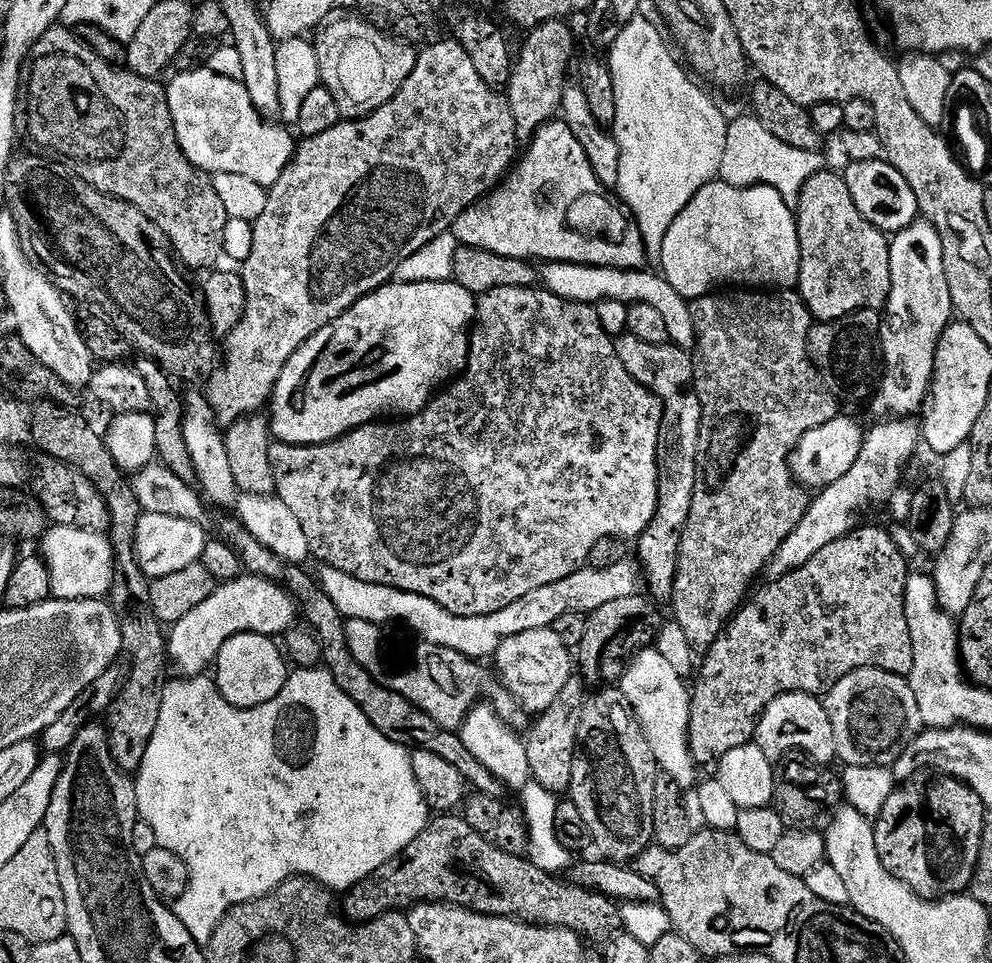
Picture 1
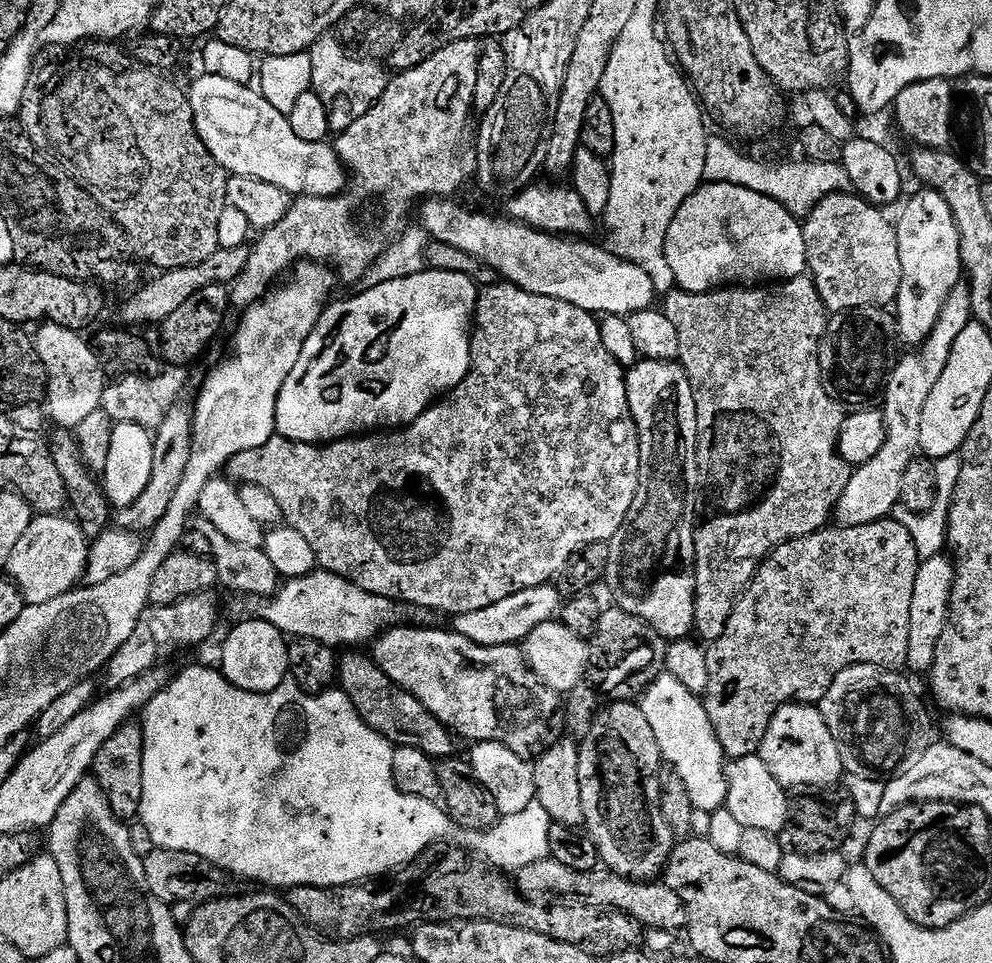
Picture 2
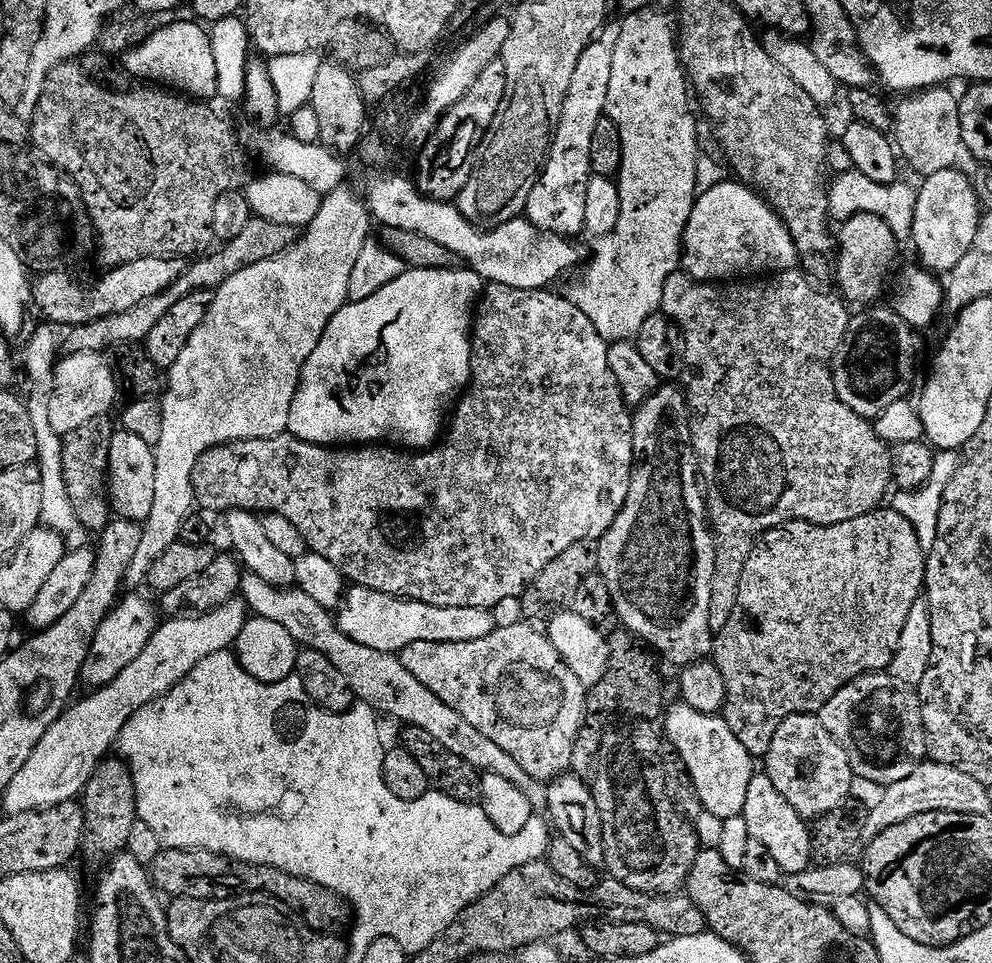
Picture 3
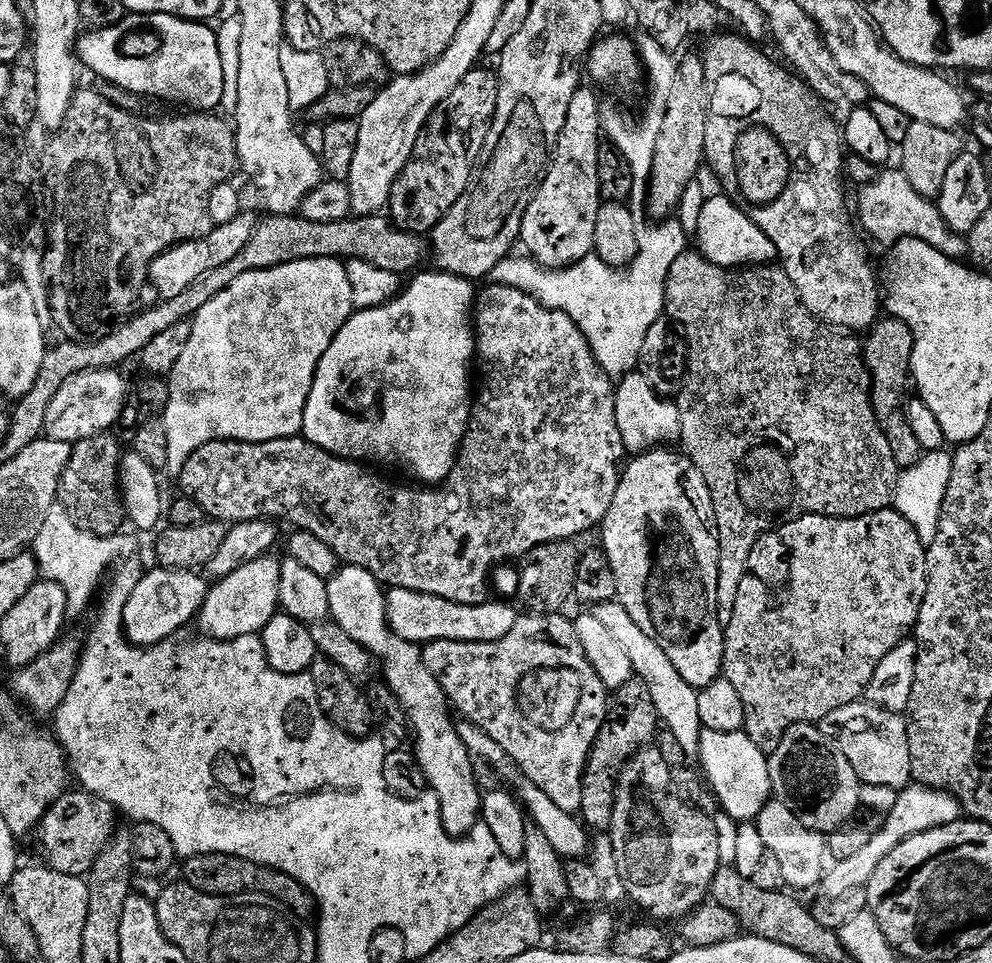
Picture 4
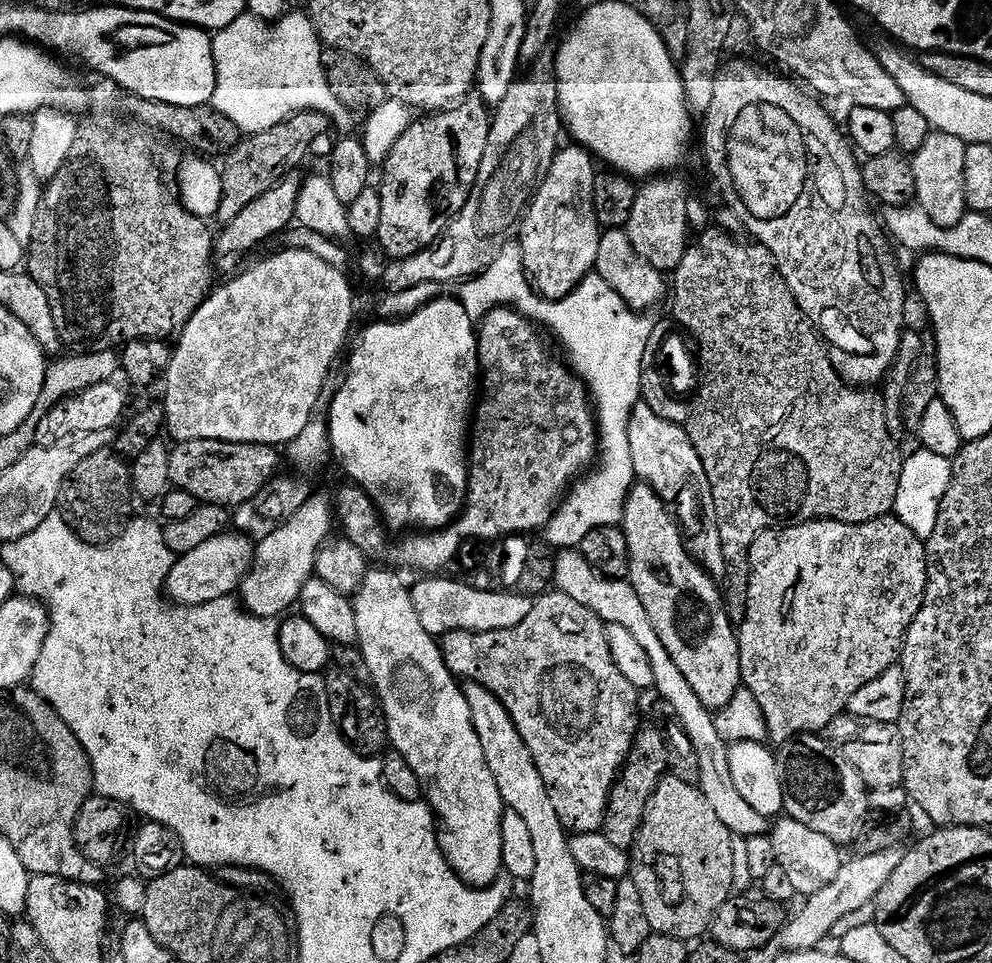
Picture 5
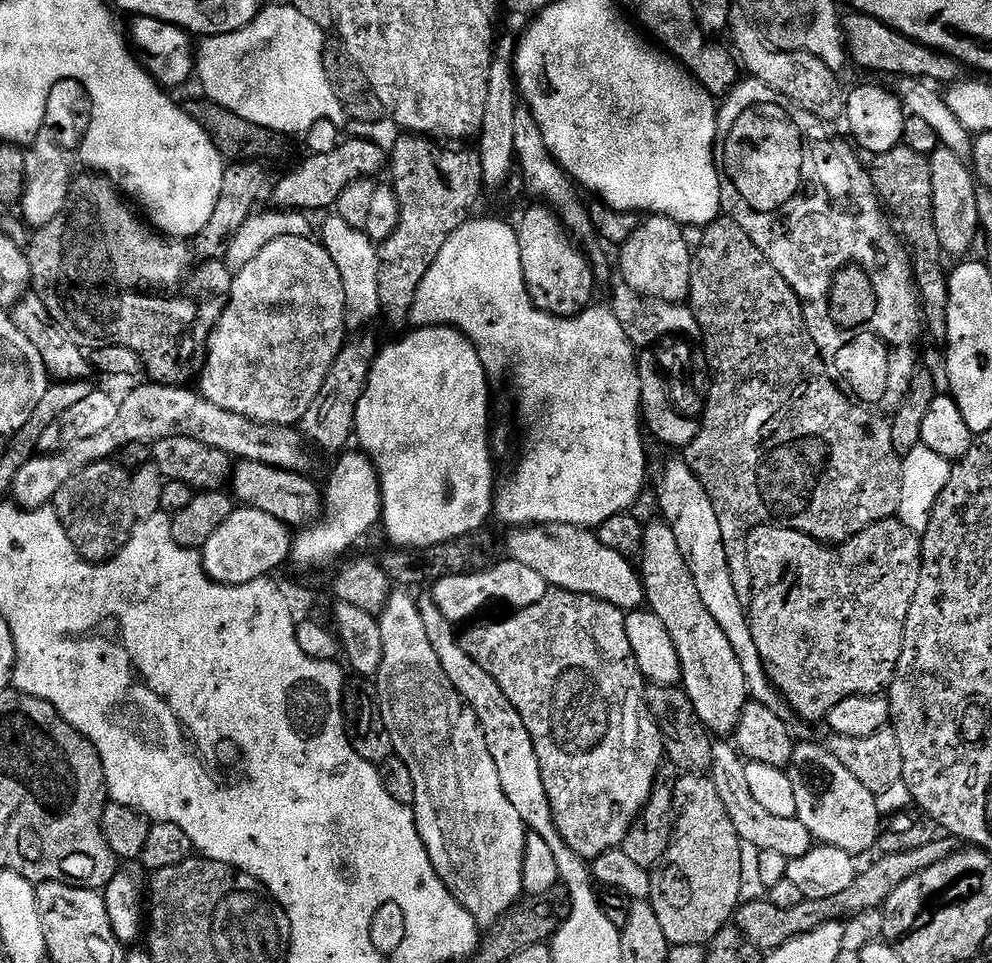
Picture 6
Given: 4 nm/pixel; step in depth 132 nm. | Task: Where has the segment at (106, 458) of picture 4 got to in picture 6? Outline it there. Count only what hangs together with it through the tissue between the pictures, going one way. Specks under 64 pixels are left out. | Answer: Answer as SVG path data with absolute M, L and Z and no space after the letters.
M99 460L97 464L86 466L86 470L74 474L74 478L58 490L54 501L56 519L81 560L87 560L89 564L104 564L113 560L132 537L138 521L134 514L134 502L130 502L131 481L131 475L119 463Z

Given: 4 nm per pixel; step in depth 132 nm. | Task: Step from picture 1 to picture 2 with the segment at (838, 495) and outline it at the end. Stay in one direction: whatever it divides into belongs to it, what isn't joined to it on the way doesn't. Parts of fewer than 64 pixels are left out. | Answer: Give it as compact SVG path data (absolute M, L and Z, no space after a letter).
M964 282L958 283L950 298L946 298L946 306L942 306L942 314L938 322L934 322L934 330L930 330L926 342L915 350L905 351L908 353L905 356L903 353L897 359L882 393L886 442L882 450L870 458L870 462L859 465L853 471L834 513L835 523L839 527L866 526L870 522L891 517L896 505L900 503L902 478L905 477L906 468L920 452L922 410L926 410L930 393L934 391L934 386L938 386L938 378L942 378L946 362L950 362L950 350L954 350L954 342L973 320L971 287Z

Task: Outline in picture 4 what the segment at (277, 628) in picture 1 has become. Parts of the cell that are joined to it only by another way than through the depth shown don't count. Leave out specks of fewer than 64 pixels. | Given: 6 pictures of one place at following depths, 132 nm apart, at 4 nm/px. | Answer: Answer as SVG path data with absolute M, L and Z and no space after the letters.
M388 588L388 624L398 638L421 646L435 640L457 640L458 642L494 642L506 638L514 630L518 613L511 603L489 602L486 604L459 604L446 598L422 594L414 590Z

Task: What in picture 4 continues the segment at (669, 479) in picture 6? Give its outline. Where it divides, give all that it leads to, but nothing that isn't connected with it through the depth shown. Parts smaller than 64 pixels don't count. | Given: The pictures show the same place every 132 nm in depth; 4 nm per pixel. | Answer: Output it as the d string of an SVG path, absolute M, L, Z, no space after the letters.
M637 370L619 377L616 384L614 410L618 418L618 434L622 434L625 453L639 454L651 448L671 445L680 438L680 405L675 399L667 400L657 388L650 386L647 375Z

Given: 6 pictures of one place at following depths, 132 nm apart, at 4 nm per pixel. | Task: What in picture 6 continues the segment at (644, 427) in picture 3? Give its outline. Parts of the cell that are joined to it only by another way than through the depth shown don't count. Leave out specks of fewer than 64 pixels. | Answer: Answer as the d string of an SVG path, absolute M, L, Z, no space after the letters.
M656 518L653 524L643 525L643 532L643 543L638 553L638 575L644 581L644 598L647 607L658 618L658 622L662 622L662 626L666 628L666 634L670 636L670 642L674 644L680 663L682 687L694 706L695 719L701 725L704 723L716 738L731 737L742 718L742 710L750 703L746 674L742 674L742 662L738 662L738 654L734 654L734 646L730 646L730 638L722 634L718 622L714 622L710 610L706 610L706 605L702 603L698 589L694 586L694 578L690 578L690 570L682 558L682 550L678 550L674 530L670 530L670 526L664 523L663 519Z

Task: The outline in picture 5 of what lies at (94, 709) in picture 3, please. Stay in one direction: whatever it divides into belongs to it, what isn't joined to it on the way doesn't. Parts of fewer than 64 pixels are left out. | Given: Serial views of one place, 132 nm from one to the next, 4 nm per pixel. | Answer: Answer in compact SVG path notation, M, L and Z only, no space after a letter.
M314 494L301 506L298 514L294 514L281 528L274 530L274 534L270 534L266 539L259 541L254 548L252 571L246 574L246 578L241 582L238 589L238 596L243 607L252 615L261 616L267 620L283 617L289 611L287 608L291 604L293 607L299 601L302 586L306 586L306 582L313 579L316 571L316 554L325 544L329 543L330 537L333 535L333 533L331 534L332 524L334 528L333 501L327 500L320 494Z

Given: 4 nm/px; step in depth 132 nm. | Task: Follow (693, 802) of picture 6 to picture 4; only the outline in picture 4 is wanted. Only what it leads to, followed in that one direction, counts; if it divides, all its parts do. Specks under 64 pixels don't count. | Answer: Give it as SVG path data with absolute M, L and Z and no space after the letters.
M656 746L642 749L620 770L620 777L616 779L610 835L627 899L632 904L636 903L642 911L649 912L653 921L679 921L709 899L714 878L722 867L718 858L718 830L714 830L714 822L709 813L685 802L674 791L674 772L672 776L667 758Z

